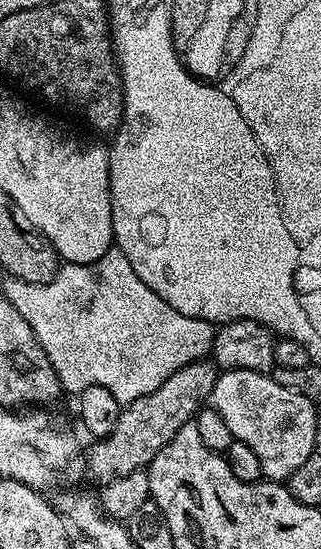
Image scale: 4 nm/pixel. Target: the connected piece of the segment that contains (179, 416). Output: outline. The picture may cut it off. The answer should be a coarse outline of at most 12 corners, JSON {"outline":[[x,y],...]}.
{"outline":[[214,361],[126,403],[87,454],[100,487],[146,470],[210,399]]}

